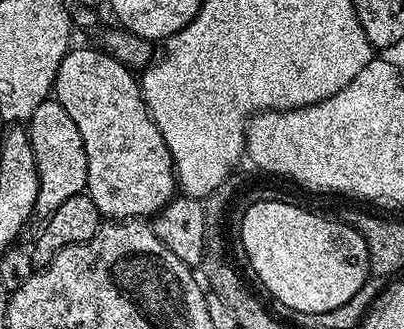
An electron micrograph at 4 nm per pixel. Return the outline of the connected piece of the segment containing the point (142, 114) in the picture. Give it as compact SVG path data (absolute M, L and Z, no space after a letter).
M73 47L64 55L62 62L58 66L58 74L56 75L54 85L54 99L63 106L66 114L70 114L70 118L74 118L74 126L78 126L78 134L82 134L82 142L86 146L86 162L88 163L88 187L86 189L86 195L94 202L94 206L98 206L101 217L107 218L112 222L131 220L133 218L151 218L160 209L169 204L173 196L177 195L176 167L172 165L172 155L166 146L166 140L162 138L162 130L158 130L154 118L148 113L146 102L140 94L140 81L134 75L133 69L127 68L125 64L118 62L99 47L96 48Z

